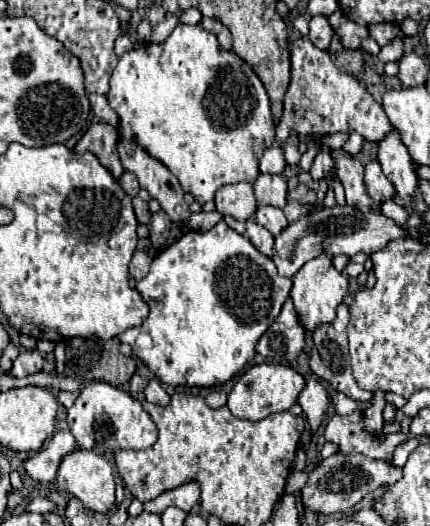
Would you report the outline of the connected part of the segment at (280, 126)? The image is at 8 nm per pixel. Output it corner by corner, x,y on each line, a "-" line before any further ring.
297,38
291,42
291,86
285,94
283,116
277,122
275,146
283,148
291,134
305,138
309,134
325,136
337,132
357,132
365,142
379,144
391,134
391,130
393,126
381,104
371,98
357,78
339,70
329,52
315,48
309,38

